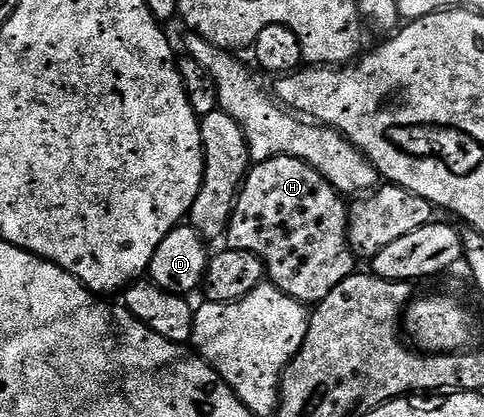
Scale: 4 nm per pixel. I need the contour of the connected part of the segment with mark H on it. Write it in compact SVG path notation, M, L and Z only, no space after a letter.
M271 157L262 163L253 163L245 177L233 212L229 218L229 230L223 236L228 250L255 253L263 261L268 282L273 283L287 297L306 305L316 305L339 285L355 273L355 256L349 237L349 207L346 196L342 195L307 161L295 157Z

